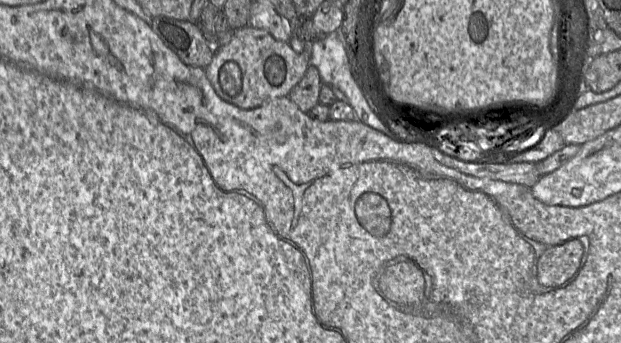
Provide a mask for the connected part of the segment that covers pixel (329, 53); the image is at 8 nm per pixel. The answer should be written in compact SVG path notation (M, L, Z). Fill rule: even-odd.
M340 29L338 33L323 35L313 42L310 49L309 63L318 69L322 82L333 88L337 99L346 101L353 108L356 120L382 132L392 139L396 139L396 135L374 114L366 98L353 80L350 72L346 45L347 44L342 39Z

